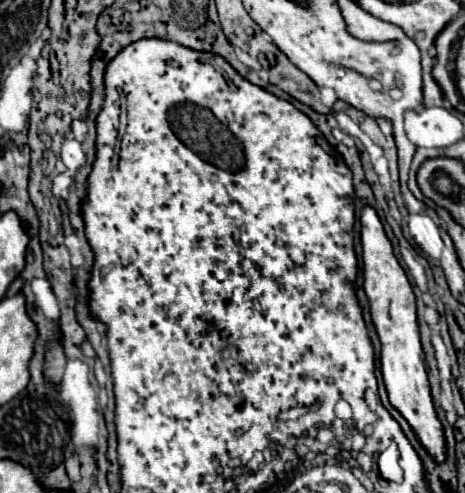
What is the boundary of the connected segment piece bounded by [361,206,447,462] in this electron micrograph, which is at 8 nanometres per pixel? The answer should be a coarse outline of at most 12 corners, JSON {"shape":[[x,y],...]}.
{"shape":[[375,208],[361,212],[363,288],[389,402],[445,462],[415,294]]}

